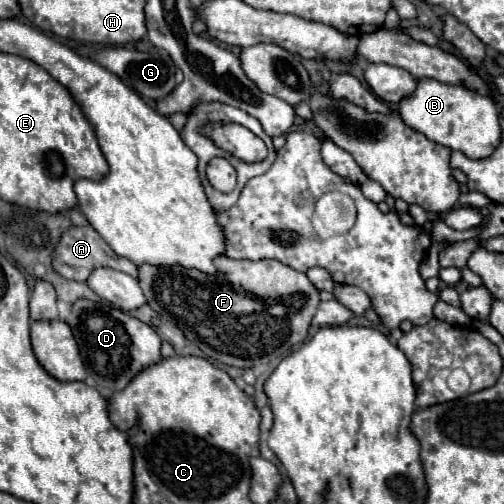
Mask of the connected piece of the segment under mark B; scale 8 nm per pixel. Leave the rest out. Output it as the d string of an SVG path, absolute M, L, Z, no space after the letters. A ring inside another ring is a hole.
M421 78L417 80L415 92L399 102L399 112L405 124L413 130L425 134L437 144L463 152L469 158L489 156L495 150L495 144L501 140L499 112L493 100L463 84L445 84L435 78Z

